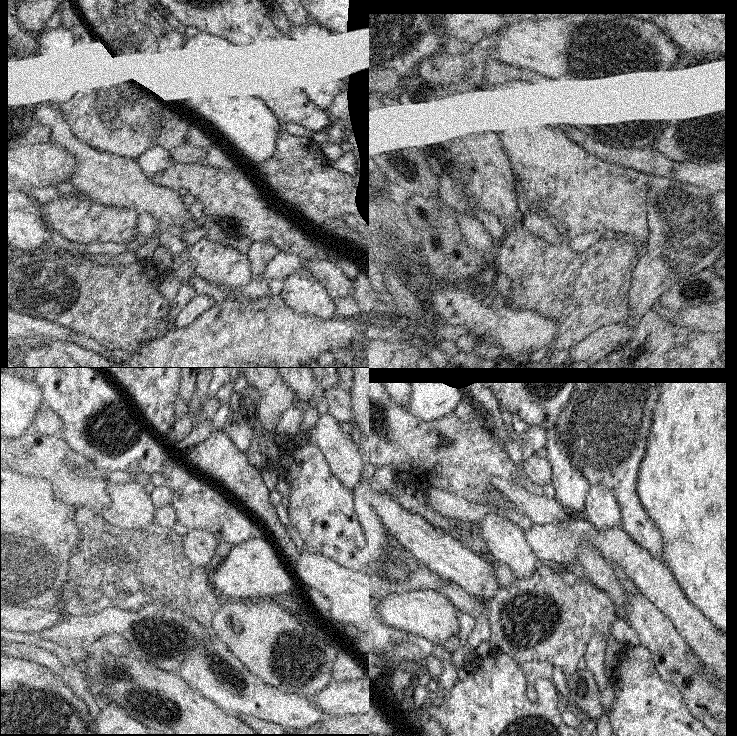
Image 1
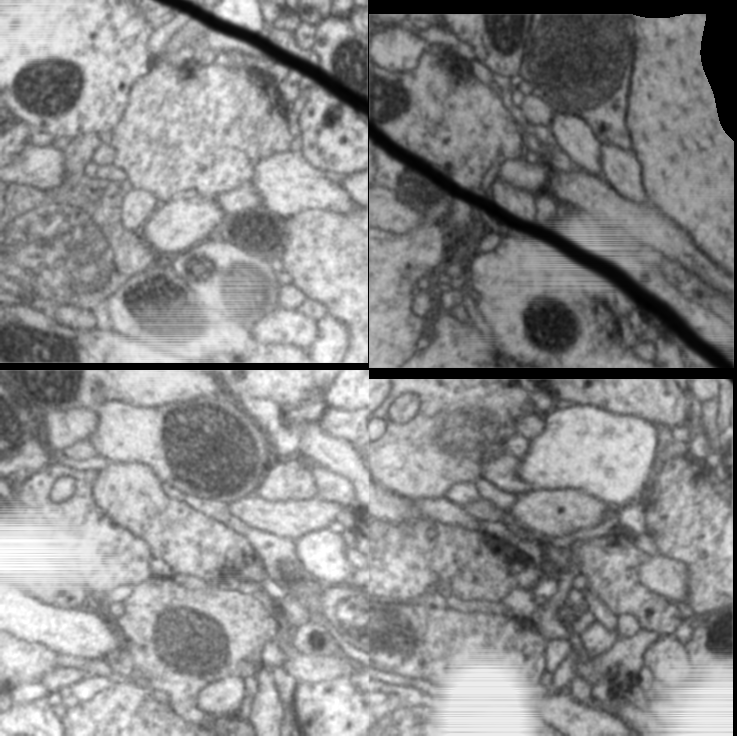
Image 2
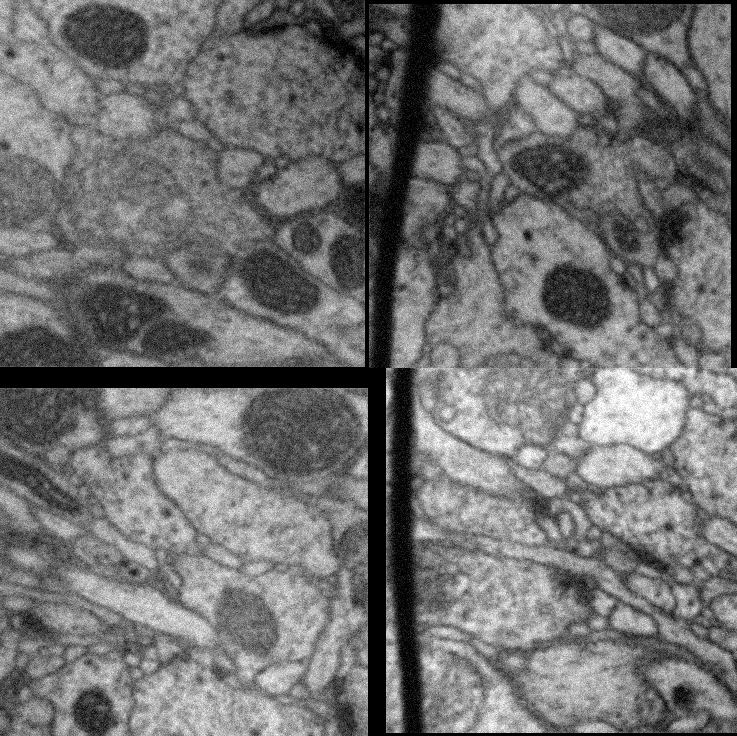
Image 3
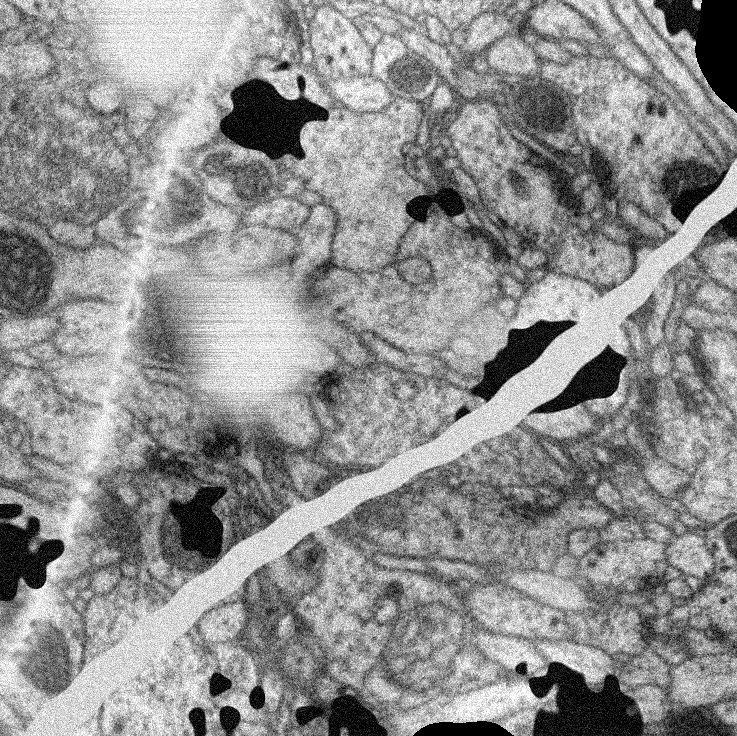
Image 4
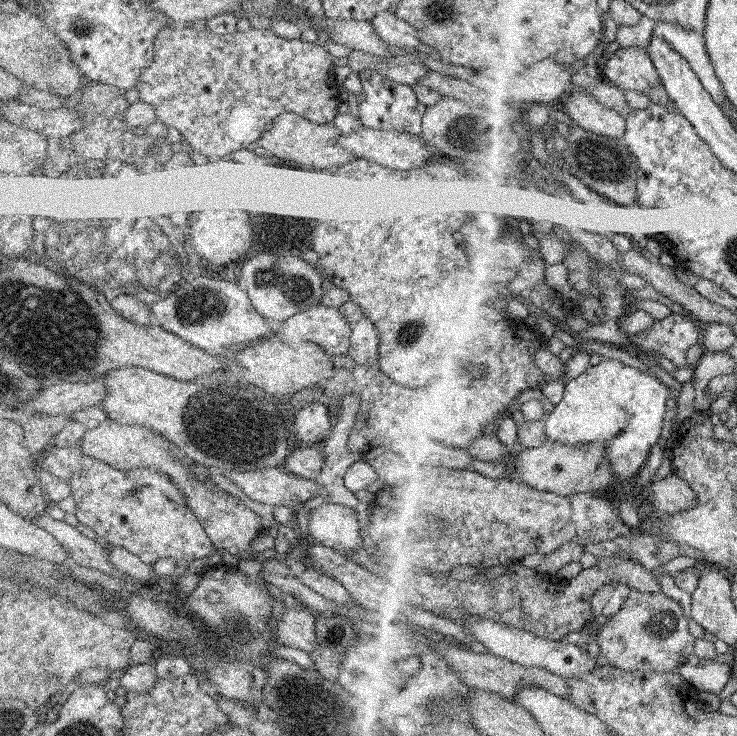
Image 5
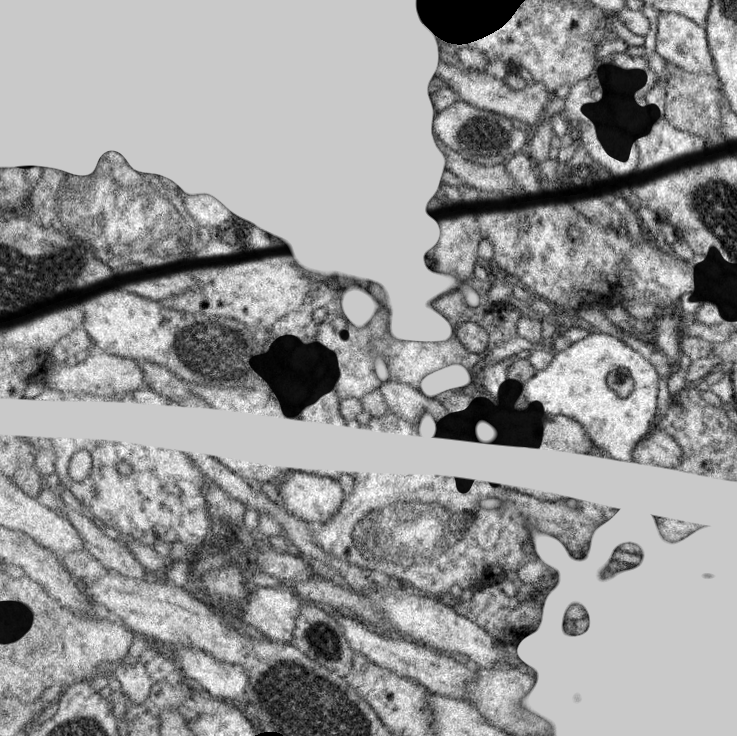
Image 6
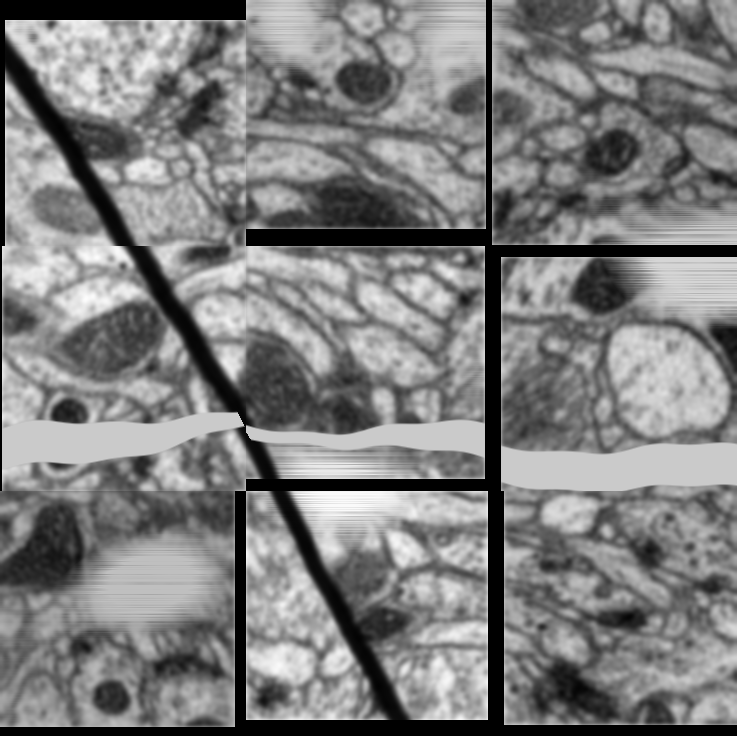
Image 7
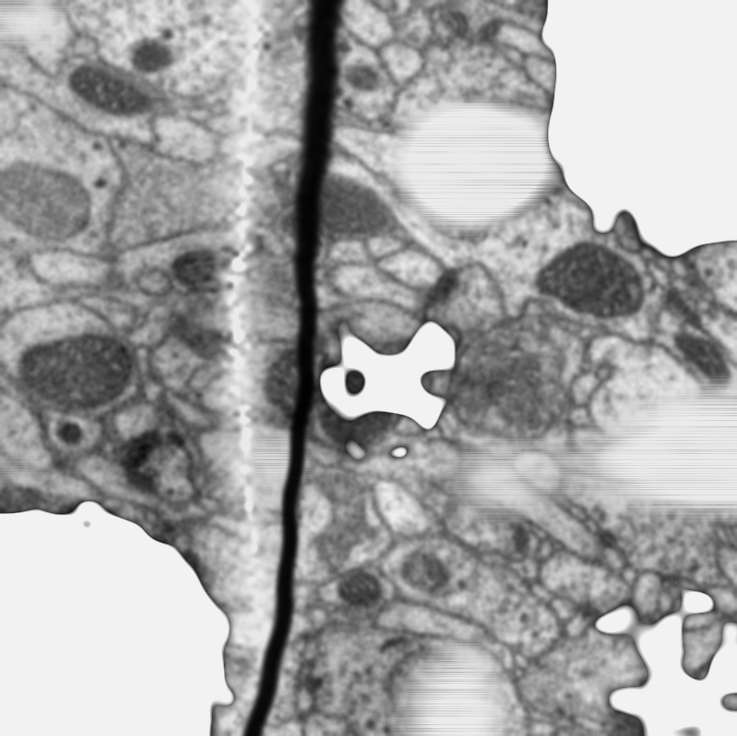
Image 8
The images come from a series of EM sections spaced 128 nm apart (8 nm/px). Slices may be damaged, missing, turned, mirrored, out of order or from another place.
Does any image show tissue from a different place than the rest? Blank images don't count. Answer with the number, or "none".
none

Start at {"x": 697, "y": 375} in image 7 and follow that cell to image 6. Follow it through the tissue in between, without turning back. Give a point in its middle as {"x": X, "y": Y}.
{"x": 577, "y": 386}

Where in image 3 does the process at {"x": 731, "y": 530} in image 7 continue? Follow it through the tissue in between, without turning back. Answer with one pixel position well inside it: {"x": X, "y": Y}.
{"x": 653, "y": 518}

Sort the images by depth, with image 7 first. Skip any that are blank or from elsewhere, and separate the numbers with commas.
7, 8, 1, 3, 2, 4, 5, 6

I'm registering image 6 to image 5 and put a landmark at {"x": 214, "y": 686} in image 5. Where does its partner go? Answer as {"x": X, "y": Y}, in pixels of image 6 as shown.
{"x": 211, "y": 684}

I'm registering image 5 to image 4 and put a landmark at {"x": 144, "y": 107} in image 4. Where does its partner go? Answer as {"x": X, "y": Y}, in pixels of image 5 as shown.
{"x": 192, "y": 157}

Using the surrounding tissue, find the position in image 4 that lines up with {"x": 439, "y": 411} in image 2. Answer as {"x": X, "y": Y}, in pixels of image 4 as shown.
{"x": 450, "y": 275}

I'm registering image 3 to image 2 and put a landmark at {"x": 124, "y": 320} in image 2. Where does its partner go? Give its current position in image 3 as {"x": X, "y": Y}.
{"x": 212, "y": 282}

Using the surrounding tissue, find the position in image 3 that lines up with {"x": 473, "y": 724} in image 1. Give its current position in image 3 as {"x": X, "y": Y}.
{"x": 515, "y": 272}

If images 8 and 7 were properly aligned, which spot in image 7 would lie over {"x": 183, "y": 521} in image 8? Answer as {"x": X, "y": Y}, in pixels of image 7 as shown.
{"x": 172, "y": 515}

